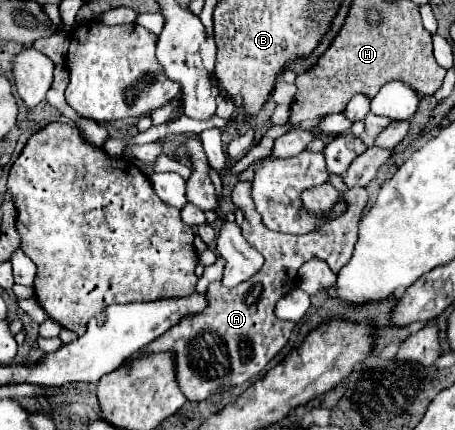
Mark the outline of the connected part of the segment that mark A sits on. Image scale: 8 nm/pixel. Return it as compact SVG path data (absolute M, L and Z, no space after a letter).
M237 183L233 189L233 203L245 211L245 221L241 225L241 233L249 245L253 245L261 255L265 257L263 267L259 273L255 273L251 279L243 281L241 285L227 289L221 281L215 281L207 287L207 307L199 313L185 315L177 325L167 329L161 337L151 341L147 347L143 347L139 353L131 355L127 363L131 363L137 357L149 355L149 353L161 353L171 351L175 357L175 379L179 389L189 401L205 401L213 393L243 385L249 379L257 377L269 361L285 347L289 341L289 335L295 327L293 321L277 319L273 309L279 297L289 293L289 289L295 287L295 275L297 269L313 259L319 257L329 263L333 273L337 273L351 257L353 245L357 241L357 223L369 203L369 195L365 187L353 187L347 193L339 193L331 183L307 189L303 195L305 207L311 213L323 215L325 211L333 209L333 205L339 199L347 201L347 211L331 221L325 221L317 233L307 235L285 235L269 231L261 225L261 219L257 217L257 211L253 209L253 201L249 197L249 183Z

